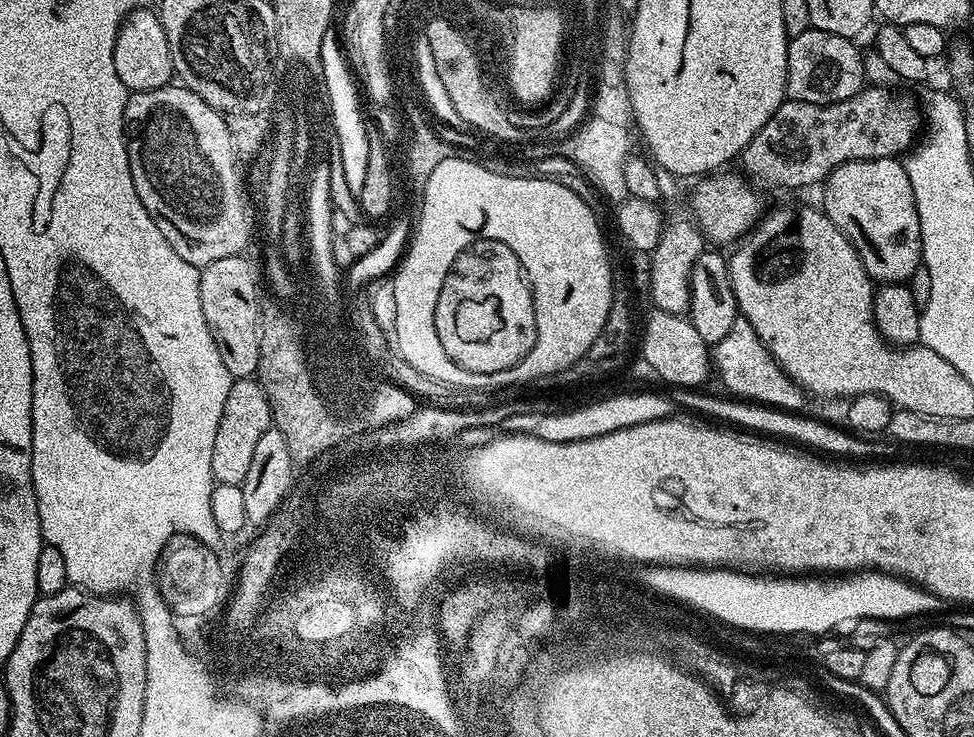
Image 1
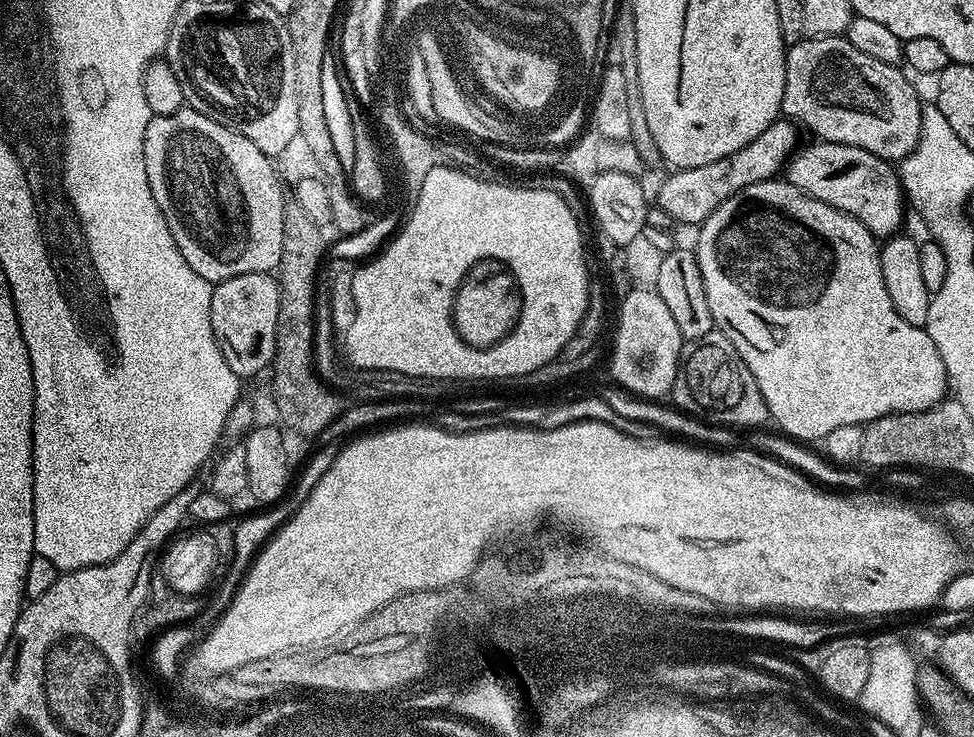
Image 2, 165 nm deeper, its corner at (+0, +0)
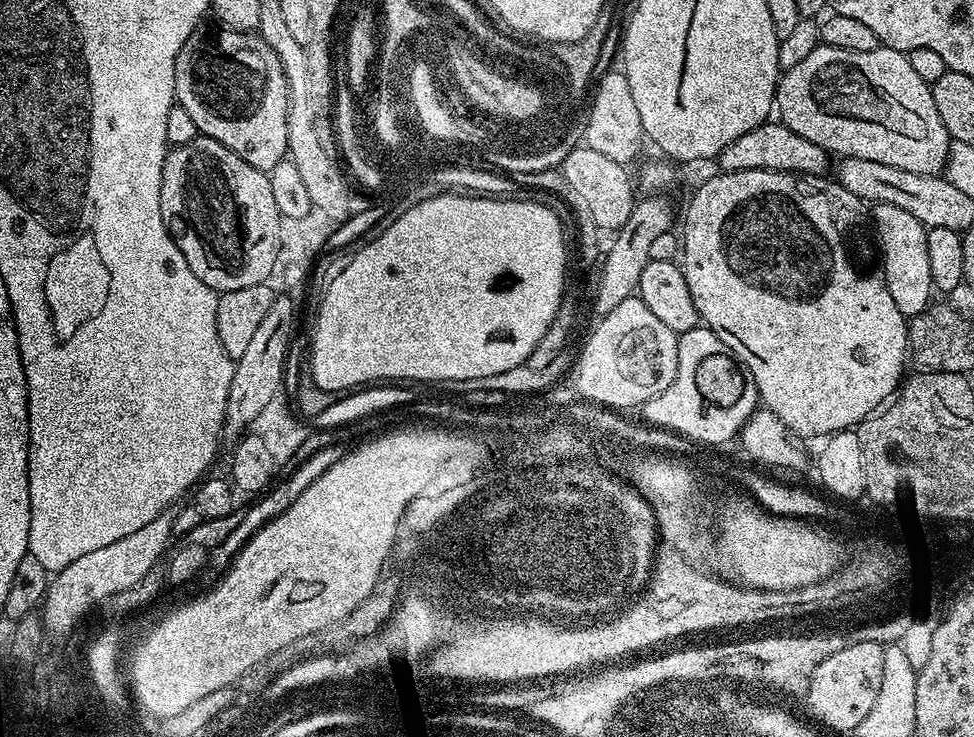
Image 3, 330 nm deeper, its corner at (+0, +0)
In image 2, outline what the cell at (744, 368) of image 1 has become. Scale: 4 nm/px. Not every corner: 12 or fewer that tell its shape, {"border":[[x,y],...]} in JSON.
{"border":[[730,338],[681,343],[670,400],[689,416],[756,430],[768,407]]}

